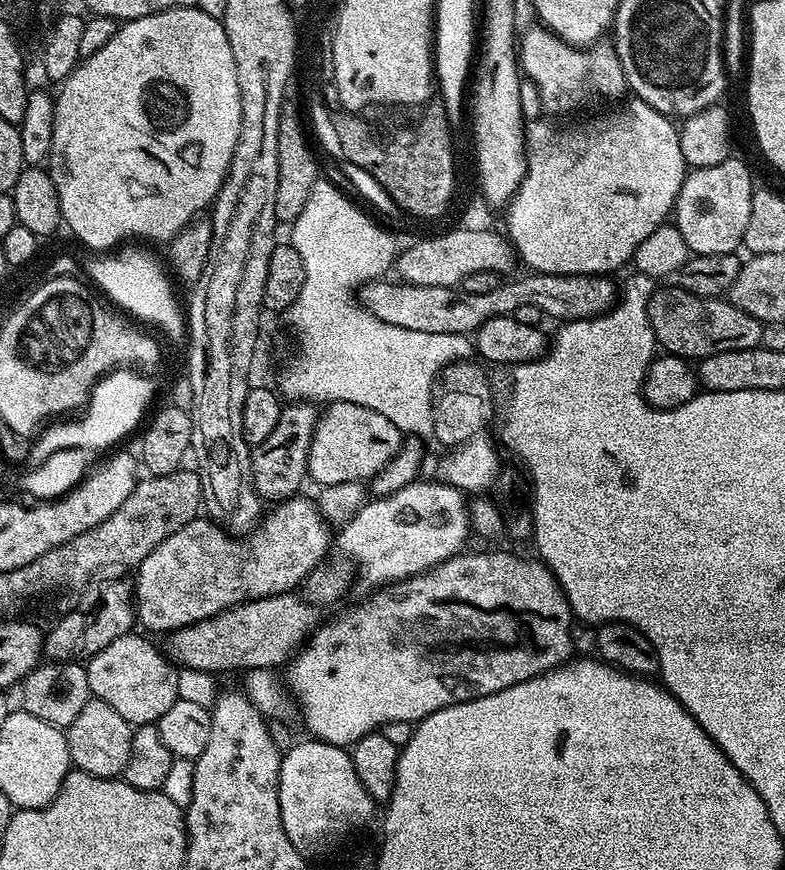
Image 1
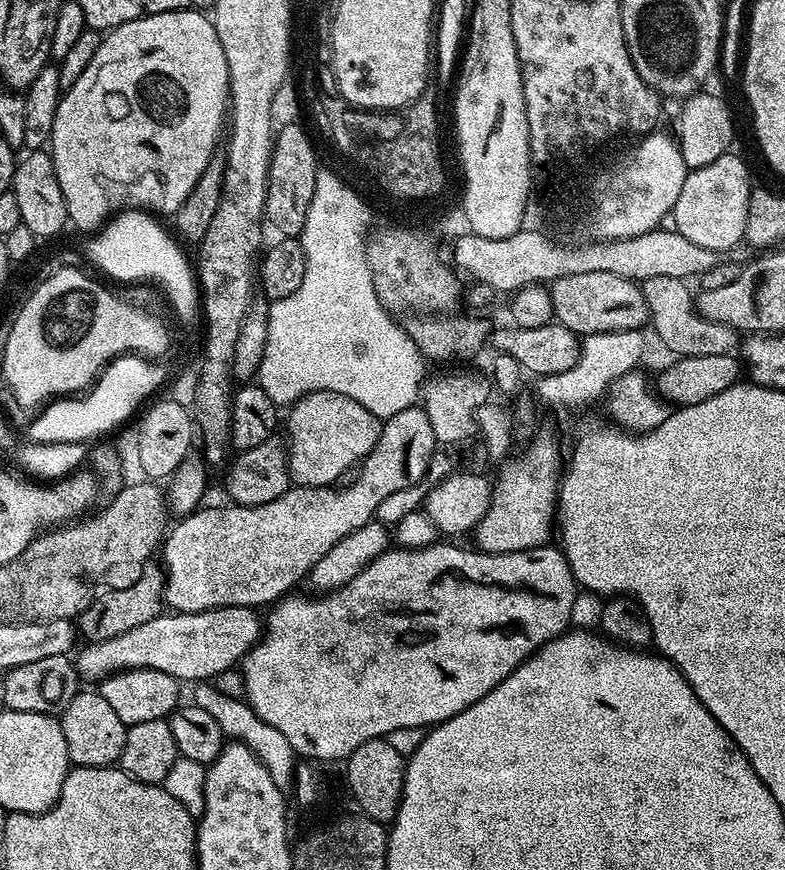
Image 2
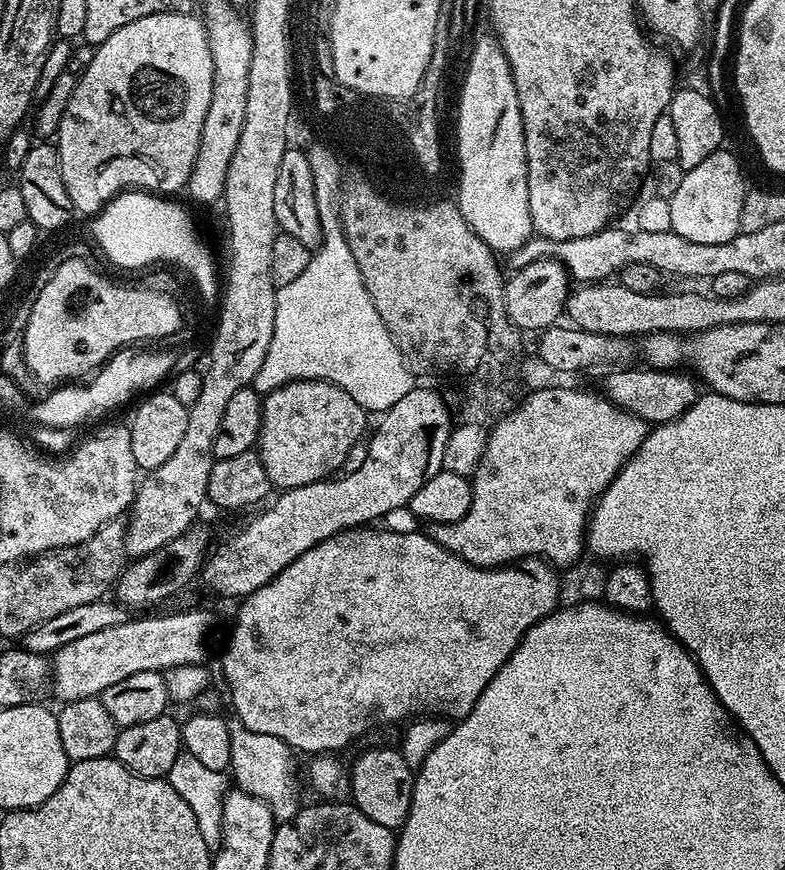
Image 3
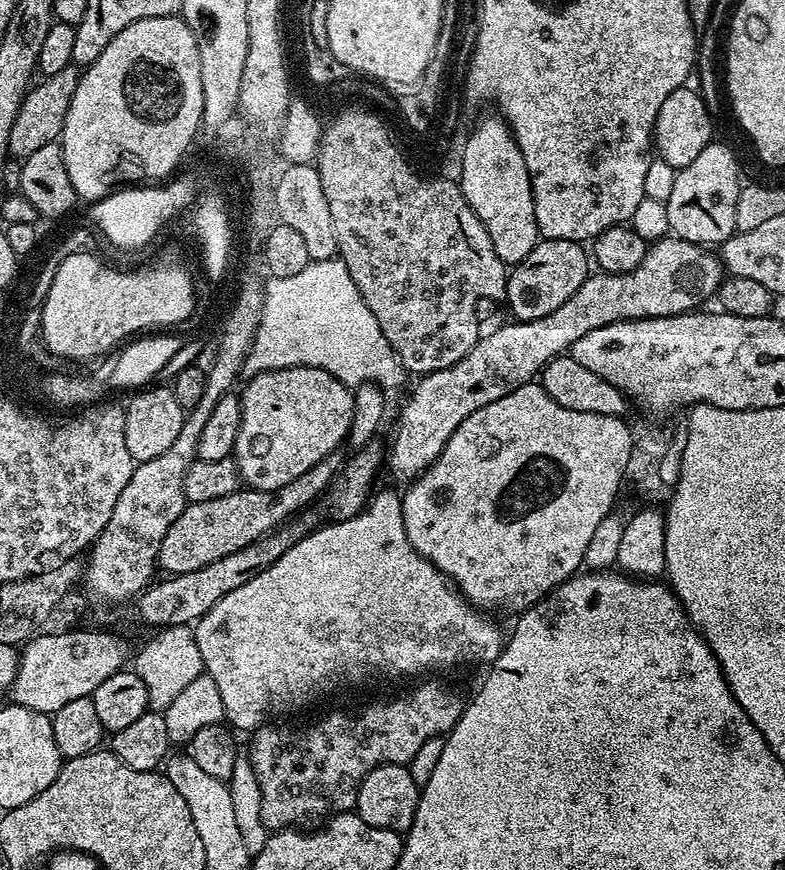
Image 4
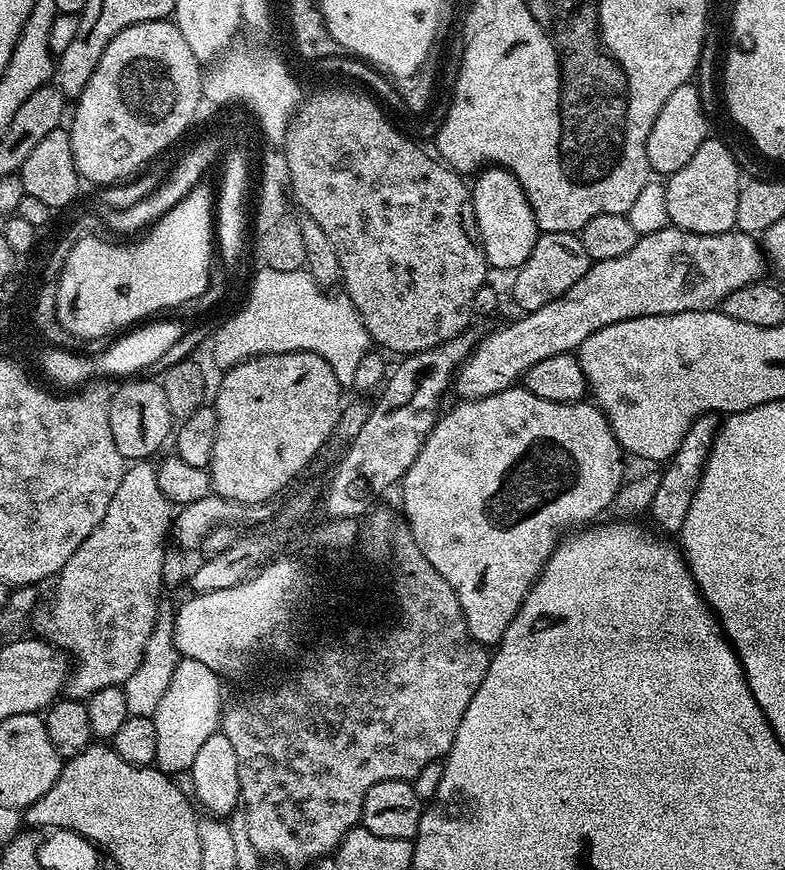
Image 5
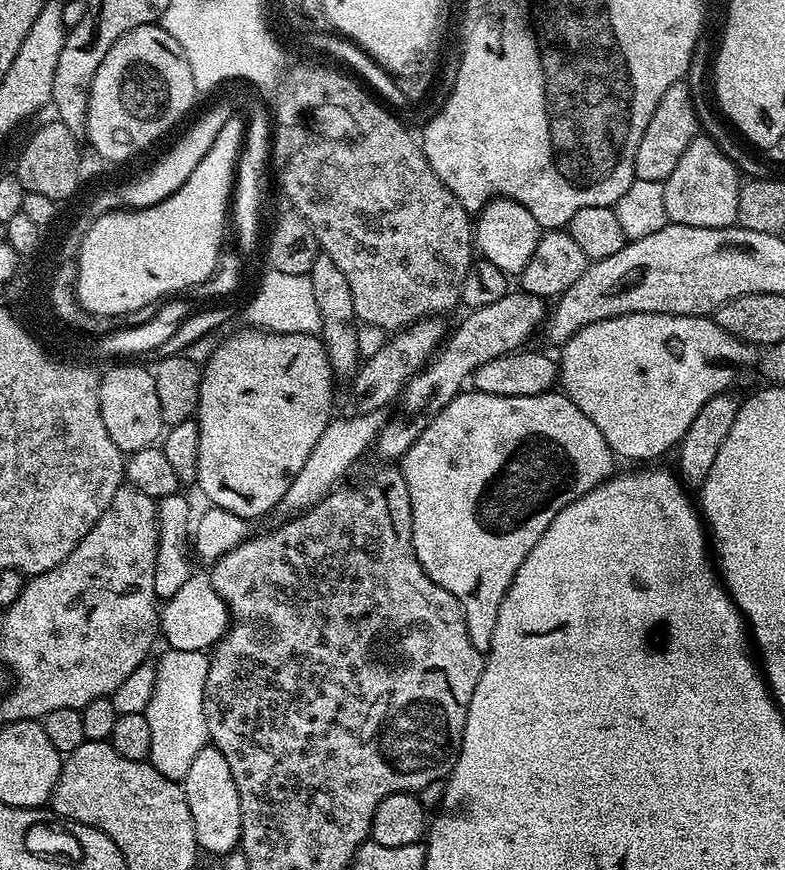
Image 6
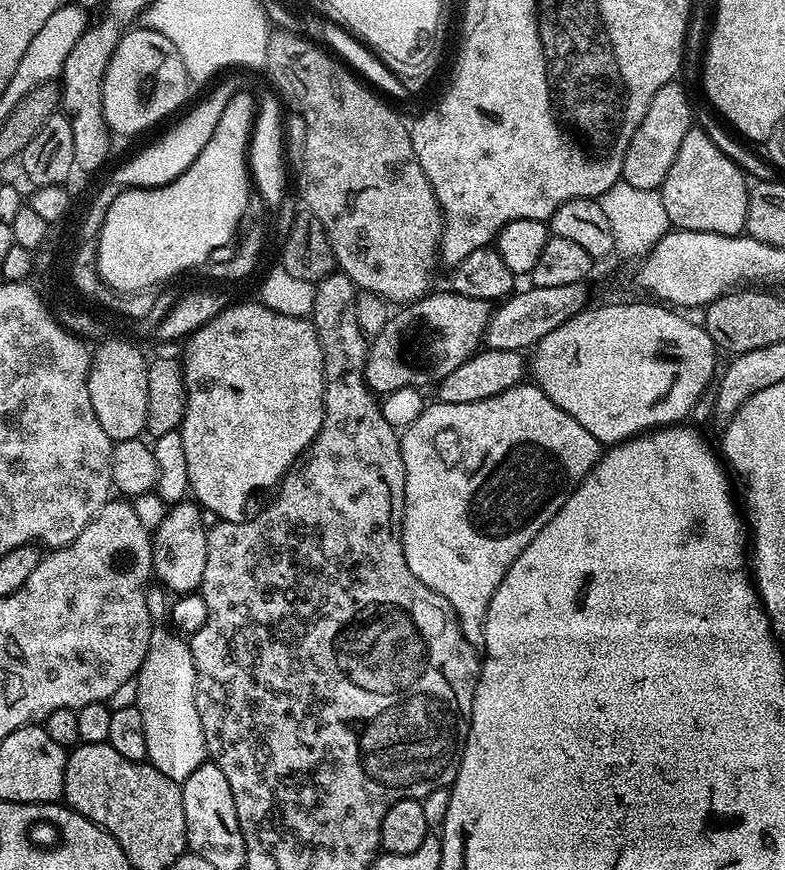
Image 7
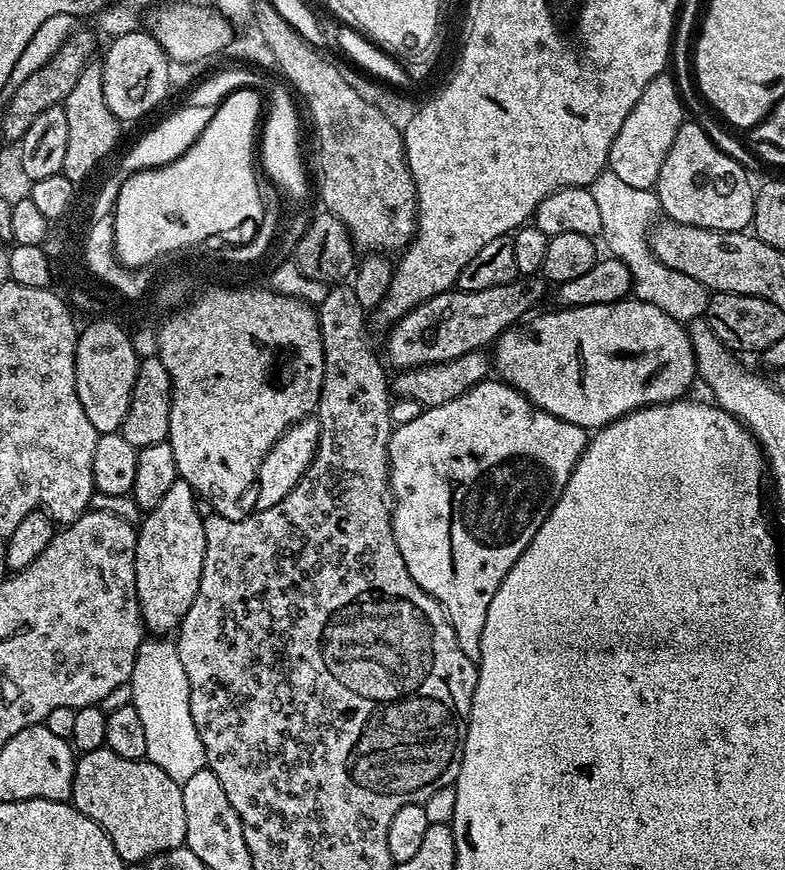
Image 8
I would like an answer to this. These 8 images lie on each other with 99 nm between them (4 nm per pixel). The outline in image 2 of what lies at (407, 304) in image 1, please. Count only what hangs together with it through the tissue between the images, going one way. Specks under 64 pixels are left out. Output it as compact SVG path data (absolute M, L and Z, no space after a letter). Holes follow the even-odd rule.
M606 270L566 274L566 278L551 281L548 293L555 323L566 326L581 338L590 334L640 330L649 323L646 298L639 283L618 278L618 274L609 274Z

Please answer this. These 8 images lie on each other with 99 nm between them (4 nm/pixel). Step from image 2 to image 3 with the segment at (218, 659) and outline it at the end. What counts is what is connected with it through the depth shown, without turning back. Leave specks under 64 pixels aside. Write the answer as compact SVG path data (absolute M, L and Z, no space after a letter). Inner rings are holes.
M192 608L189 612L168 612L165 616L144 614L141 620L130 618L118 626L110 626L106 630L98 630L98 634L86 634L86 638L77 638L54 653L50 660L50 688L56 691L60 702L70 700L90 700L99 698L114 682L122 682L122 678L130 678L130 674L143 672L163 672L180 667L183 664L205 663L204 655L208 652L208 631L212 628L212 616L208 612L199 612Z

